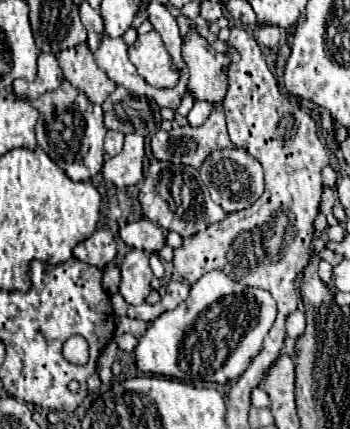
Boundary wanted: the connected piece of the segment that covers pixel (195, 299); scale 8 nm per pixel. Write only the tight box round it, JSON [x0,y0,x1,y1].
[136,270,276,382]

